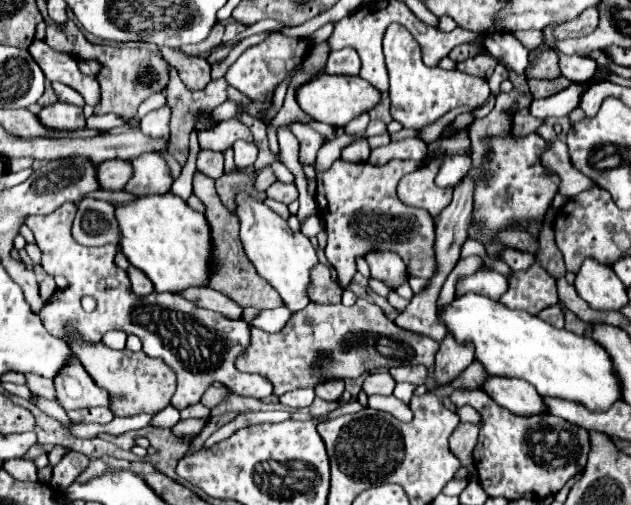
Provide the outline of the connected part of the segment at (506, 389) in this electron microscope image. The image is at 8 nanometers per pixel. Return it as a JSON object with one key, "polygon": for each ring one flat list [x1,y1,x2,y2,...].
{"polygon":[[488,376,488,380,482,384,482,390,496,400,502,408,508,408,510,412,516,412,520,416,532,416,536,412,548,412,544,410,542,396,532,388,532,384,520,380,520,378,504,378,504,376]]}

